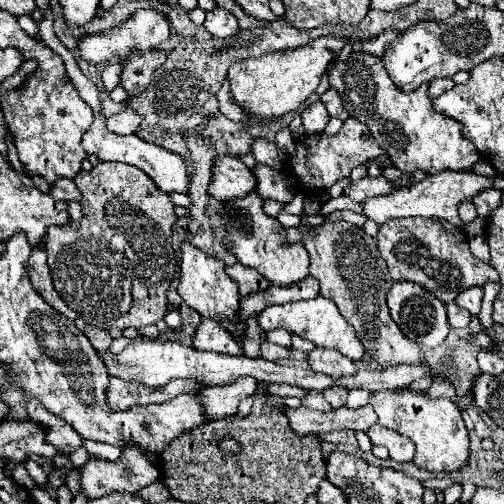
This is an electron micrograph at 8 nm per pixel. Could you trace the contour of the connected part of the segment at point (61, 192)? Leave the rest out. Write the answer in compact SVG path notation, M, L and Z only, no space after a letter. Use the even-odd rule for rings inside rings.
M58 178L50 184L50 196L56 200L80 200L80 190L70 178Z

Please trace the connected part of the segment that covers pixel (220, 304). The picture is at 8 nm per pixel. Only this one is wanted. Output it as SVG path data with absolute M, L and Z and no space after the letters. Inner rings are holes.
M182 244L180 246L182 258L180 258L180 284L178 284L178 294L182 296L182 300L198 310L204 318L212 318L212 320L220 320L220 318L236 318L238 312L238 286L232 278L228 278L228 274L224 272L224 262L220 262L214 256L202 254L200 250L196 250L196 246L190 244Z

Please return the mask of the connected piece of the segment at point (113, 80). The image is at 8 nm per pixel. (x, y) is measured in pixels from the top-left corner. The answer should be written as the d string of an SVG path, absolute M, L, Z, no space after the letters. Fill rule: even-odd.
M112 62L104 68L102 72L102 82L104 82L104 88L110 92L112 88L116 88L120 84L120 62Z

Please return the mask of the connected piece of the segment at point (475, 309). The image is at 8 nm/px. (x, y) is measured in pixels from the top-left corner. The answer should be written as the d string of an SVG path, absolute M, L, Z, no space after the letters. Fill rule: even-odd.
M474 286L474 288L468 288L464 292L460 292L456 296L456 304L460 308L466 308L472 316L476 316L480 312L480 304L482 304L482 296L484 296L484 290L480 286Z

